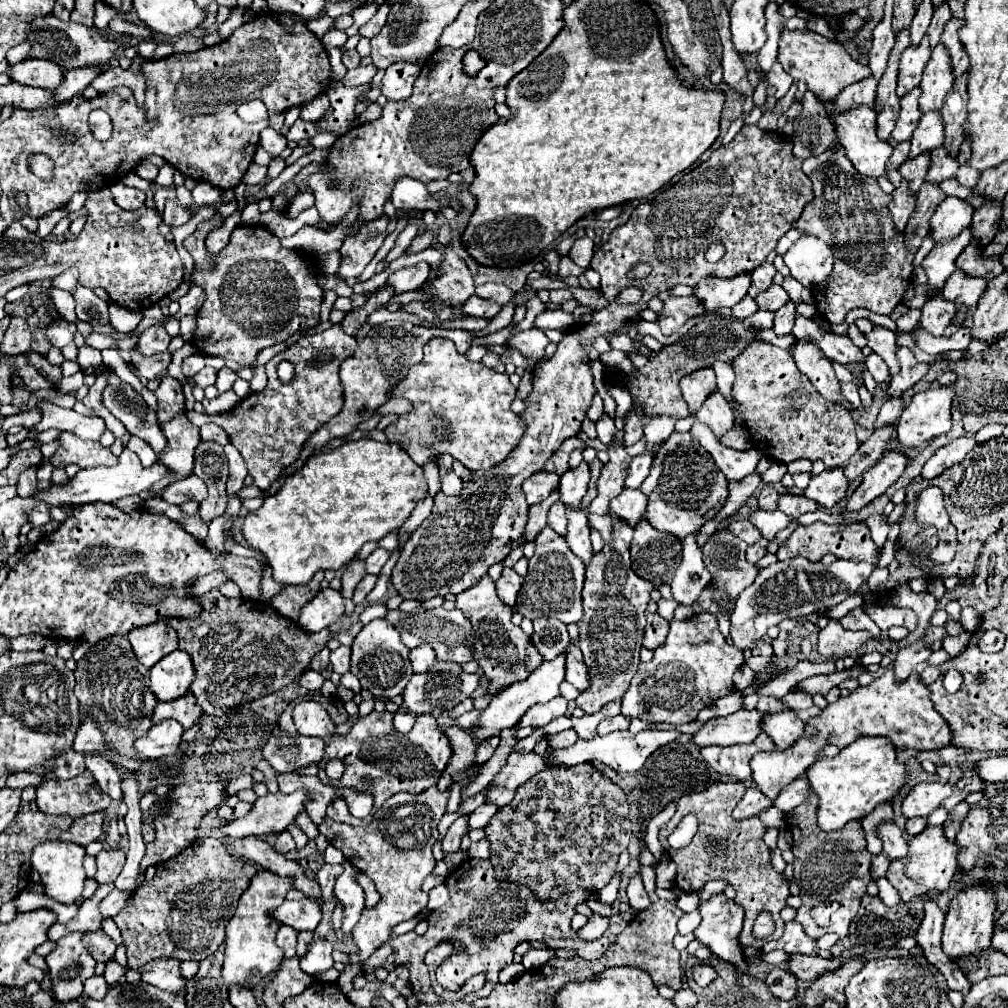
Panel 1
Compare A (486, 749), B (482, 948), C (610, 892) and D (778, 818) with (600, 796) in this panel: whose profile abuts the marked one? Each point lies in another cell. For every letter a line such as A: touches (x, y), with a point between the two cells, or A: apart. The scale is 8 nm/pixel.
A: apart
B: touches (531, 887)
C: touches (608, 882)
D: apart

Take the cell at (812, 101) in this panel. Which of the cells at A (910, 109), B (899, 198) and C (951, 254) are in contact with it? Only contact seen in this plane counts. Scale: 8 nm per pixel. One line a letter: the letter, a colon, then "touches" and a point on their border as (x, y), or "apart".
A: apart
B: apart
C: apart

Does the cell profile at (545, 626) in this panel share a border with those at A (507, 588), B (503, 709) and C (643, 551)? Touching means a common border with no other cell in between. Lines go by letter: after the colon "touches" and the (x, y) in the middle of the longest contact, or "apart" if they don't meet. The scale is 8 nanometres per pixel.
A: apart
B: touches (556, 656)
C: apart

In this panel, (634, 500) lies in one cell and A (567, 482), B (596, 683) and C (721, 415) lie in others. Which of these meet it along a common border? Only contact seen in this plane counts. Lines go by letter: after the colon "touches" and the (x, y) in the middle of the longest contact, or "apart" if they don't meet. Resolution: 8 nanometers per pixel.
A: apart
B: touches (624, 520)
C: apart

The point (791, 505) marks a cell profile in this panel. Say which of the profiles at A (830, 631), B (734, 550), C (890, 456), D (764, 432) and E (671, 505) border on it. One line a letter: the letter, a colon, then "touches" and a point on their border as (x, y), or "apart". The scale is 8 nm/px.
A: apart
B: apart
C: apart
D: apart
E: apart

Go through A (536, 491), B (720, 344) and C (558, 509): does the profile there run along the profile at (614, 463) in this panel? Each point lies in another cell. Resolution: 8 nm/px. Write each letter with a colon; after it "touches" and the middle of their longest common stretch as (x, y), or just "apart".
A: apart
B: touches (623, 438)
C: apart

